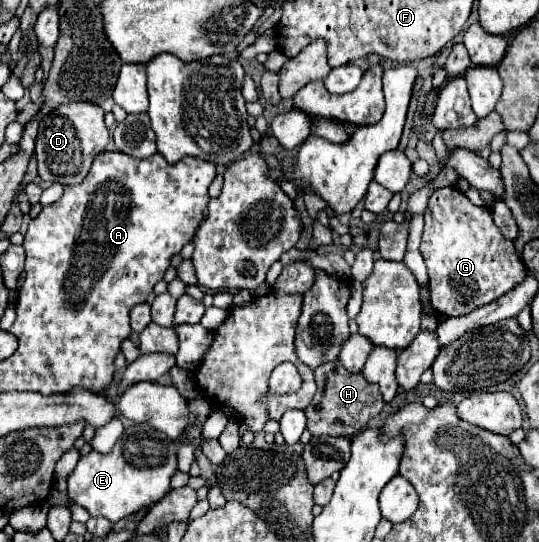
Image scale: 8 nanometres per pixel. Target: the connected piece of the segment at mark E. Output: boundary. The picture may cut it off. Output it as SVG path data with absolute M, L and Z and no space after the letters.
M120 419L124 421L124 433L112 451L90 451L86 457L80 457L74 473L68 477L68 497L82 505L92 517L106 517L112 523L160 501L170 491L170 479L178 471L176 441L146 423Z

